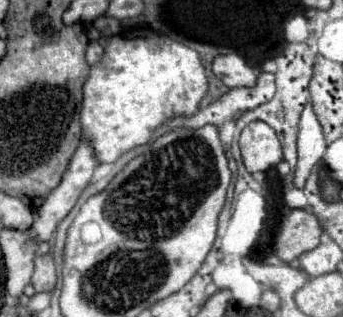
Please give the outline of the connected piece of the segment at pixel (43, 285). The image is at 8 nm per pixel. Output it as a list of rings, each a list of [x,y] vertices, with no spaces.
[[[51,253],[35,257],[35,271],[31,277],[35,291],[51,291],[55,287],[55,263]]]

